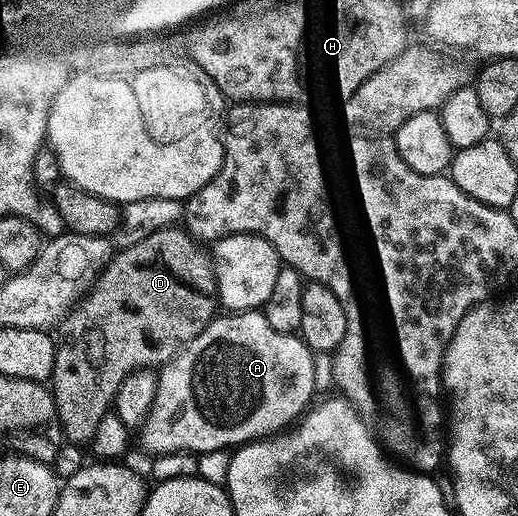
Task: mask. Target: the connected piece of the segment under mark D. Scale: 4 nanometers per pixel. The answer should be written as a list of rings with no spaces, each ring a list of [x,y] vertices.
[[[164,227],[145,235],[143,239],[137,243],[133,243],[128,249],[120,249],[114,255],[115,258],[104,267],[99,273],[99,278],[95,282],[90,282],[91,290],[87,294],[84,292],[78,298],[79,306],[72,308],[58,322],[57,330],[59,329],[59,337],[54,338],[55,343],[55,358],[53,359],[53,367],[51,368],[51,375],[49,378],[49,390],[52,399],[55,401],[55,416],[57,418],[57,425],[63,428],[63,433],[68,442],[71,443],[87,443],[92,440],[94,433],[98,430],[98,425],[101,423],[104,416],[109,413],[112,408],[117,391],[121,387],[121,383],[130,376],[131,373],[138,373],[140,371],[155,371],[167,364],[184,345],[189,344],[191,340],[208,325],[217,313],[217,301],[215,288],[215,270],[209,267],[209,257],[206,252],[203,253],[200,246],[197,244],[194,237],[190,233],[184,231],[182,228],[170,229],[171,227]]]

